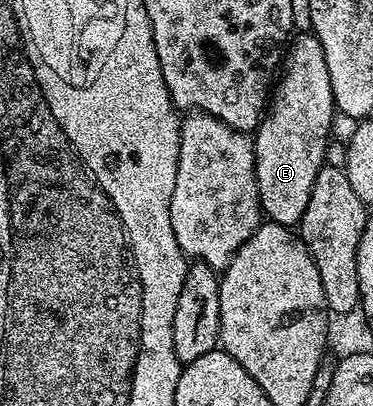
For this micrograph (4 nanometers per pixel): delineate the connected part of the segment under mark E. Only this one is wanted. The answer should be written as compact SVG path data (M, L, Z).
M312 31L294 35L287 45L283 71L253 140L257 189L266 221L300 225L303 210L307 210L311 198L311 186L315 186L319 170L327 164L325 151L329 148L333 116L331 78L327 74L327 58L323 58L323 46Z

